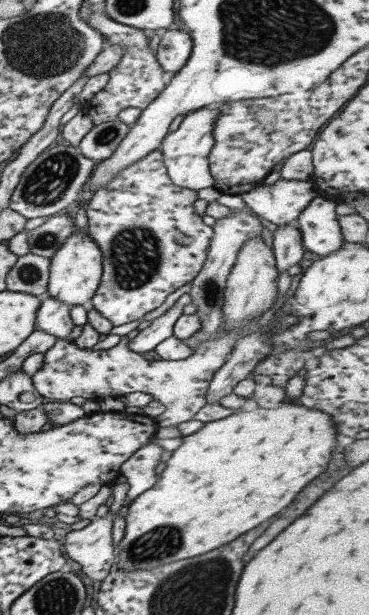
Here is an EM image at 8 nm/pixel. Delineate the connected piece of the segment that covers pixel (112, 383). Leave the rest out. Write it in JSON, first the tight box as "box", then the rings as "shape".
{"box":[30,315,265,427],"shape":[[[263,315],[251,319],[247,325],[229,329],[199,343],[194,354],[183,360],[146,360],[139,353],[128,348],[125,335],[107,350],[77,348],[72,339],[55,341],[55,344],[43,353],[41,367],[30,378],[35,391],[46,401],[68,401],[69,398],[83,397],[87,400],[101,400],[107,397],[121,398],[125,394],[139,392],[149,394],[154,400],[165,406],[165,410],[156,416],[159,427],[174,426],[179,422],[191,420],[193,414],[205,403],[205,393],[213,373],[226,361],[237,337],[252,333],[265,326]]]}

